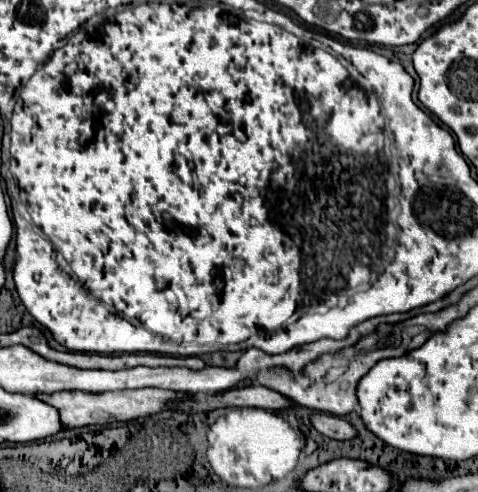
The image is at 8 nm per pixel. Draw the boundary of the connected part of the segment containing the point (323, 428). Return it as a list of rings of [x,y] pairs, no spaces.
[[[314,414],[310,420],[312,420],[314,428],[328,438],[334,438],[334,440],[356,438],[356,428],[350,422],[346,422],[344,418],[330,416],[330,414]]]

